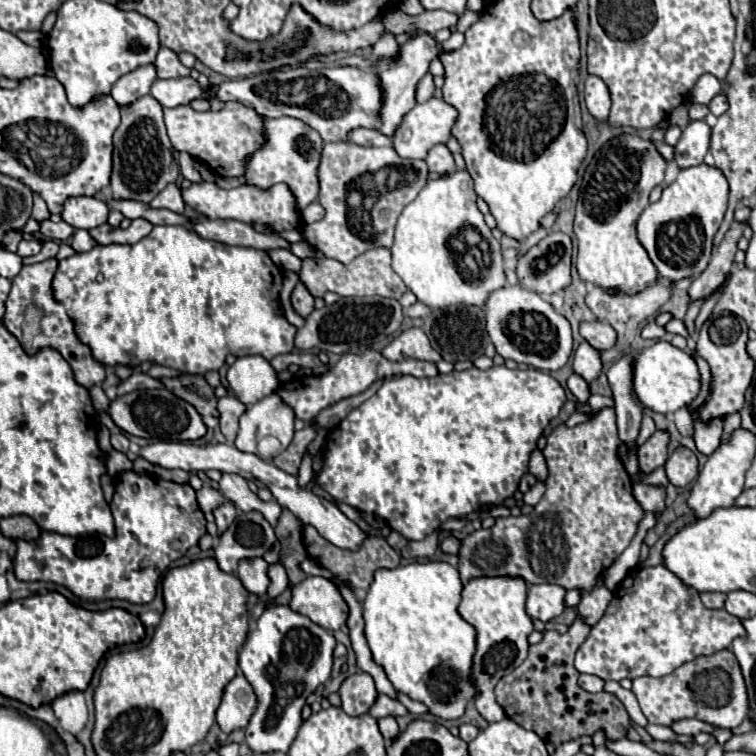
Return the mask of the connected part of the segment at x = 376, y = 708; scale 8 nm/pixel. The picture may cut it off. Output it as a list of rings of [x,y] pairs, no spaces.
[[[379,694],[375,704],[371,706],[371,712],[369,712],[373,718],[383,718],[383,716],[405,716],[407,714],[407,708],[397,702],[397,700],[391,700],[389,696],[385,694]]]

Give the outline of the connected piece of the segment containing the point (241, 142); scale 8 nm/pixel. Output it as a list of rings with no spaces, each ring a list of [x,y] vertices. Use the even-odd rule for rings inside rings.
[[[227,102],[219,112],[195,112],[187,106],[163,108],[163,120],[173,148],[179,152],[189,152],[219,176],[243,176],[247,156],[257,152],[263,146],[263,140],[267,140],[267,136],[263,136],[265,118],[239,102]]]

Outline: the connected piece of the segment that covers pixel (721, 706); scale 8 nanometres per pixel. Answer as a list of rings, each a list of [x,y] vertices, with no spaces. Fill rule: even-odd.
[[[721,650],[713,656],[699,656],[661,678],[635,678],[631,692],[637,696],[637,702],[649,724],[671,726],[683,718],[697,718],[711,726],[737,728],[751,712],[751,708],[747,708],[747,688],[743,676],[737,672],[737,666],[739,662],[735,660],[735,654],[731,650]],[[719,662],[729,666],[729,670],[719,668]]]

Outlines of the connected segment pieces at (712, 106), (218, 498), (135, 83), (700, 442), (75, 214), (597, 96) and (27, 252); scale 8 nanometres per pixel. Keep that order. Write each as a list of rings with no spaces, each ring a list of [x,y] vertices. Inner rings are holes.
[[[723,92],[717,94],[717,96],[709,102],[709,110],[711,110],[715,116],[721,116],[723,112],[727,112],[727,108],[729,108],[729,104],[727,104],[727,98],[725,98]]]
[[[203,486],[201,490],[197,490],[197,502],[203,512],[213,512],[221,504],[225,504],[225,496],[211,486]]]
[[[141,66],[135,72],[129,72],[127,76],[121,76],[115,82],[115,88],[111,88],[111,96],[119,106],[127,106],[131,102],[135,102],[137,98],[149,94],[153,80],[157,78],[155,66]]]
[[[697,420],[695,422],[695,444],[697,444],[697,450],[703,452],[703,454],[713,454],[715,448],[721,444],[721,434],[723,434],[723,420]]]
[[[71,196],[71,200],[67,200],[61,216],[73,228],[91,230],[95,226],[105,224],[107,214],[109,214],[109,208],[105,202],[101,202],[97,198],[87,198],[87,196]]]
[[[587,76],[585,80],[585,104],[597,120],[607,120],[611,110],[611,96],[607,84],[599,76]]]
[[[23,238],[23,240],[19,242],[19,250],[17,250],[17,254],[19,254],[21,258],[25,258],[25,256],[31,256],[31,254],[37,254],[39,250],[41,250],[41,242],[39,242],[39,240]]]

